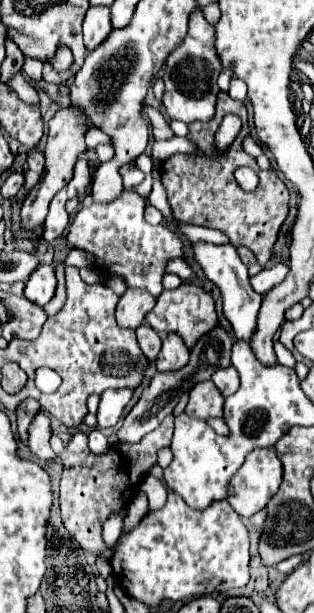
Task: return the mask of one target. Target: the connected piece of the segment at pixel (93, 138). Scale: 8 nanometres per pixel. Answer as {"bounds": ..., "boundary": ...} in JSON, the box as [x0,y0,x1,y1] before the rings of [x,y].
{"bounds":[85,127,109,149],"boundary":[[[87,127],[85,129],[85,145],[89,149],[93,149],[99,143],[109,143],[109,137],[105,133],[101,133],[99,129],[95,129],[95,127]]]}

